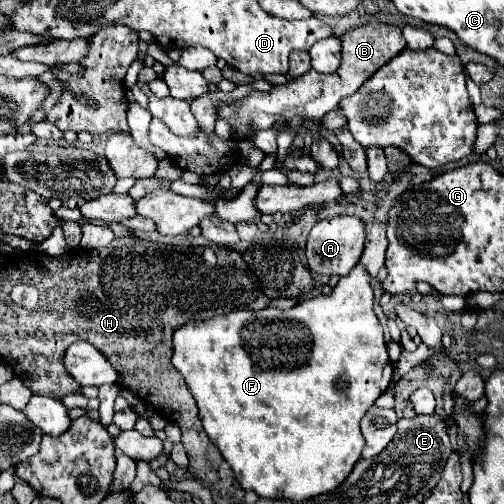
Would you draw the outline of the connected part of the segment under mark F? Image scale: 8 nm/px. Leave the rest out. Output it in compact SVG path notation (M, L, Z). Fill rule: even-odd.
M355 266L345 278L339 278L331 294L319 294L313 298L303 300L291 310L279 310L279 308L263 308L259 312L251 310L233 310L221 316L213 316L211 320L191 320L191 324L183 324L183 328L177 328L173 332L173 358L171 364L181 372L185 378L193 398L197 400L201 422L205 432L209 434L211 442L219 448L221 456L229 462L235 480L241 484L243 490L253 490L263 498L283 498L301 502L311 496L319 496L323 492L335 490L353 470L355 462L361 458L361 450L365 448L365 440L359 430L359 422L365 416L365 412L373 406L373 402L387 390L391 376L393 376L393 364L387 354L385 338L383 338L383 326L379 318L373 312L373 286L371 276L361 268Z

